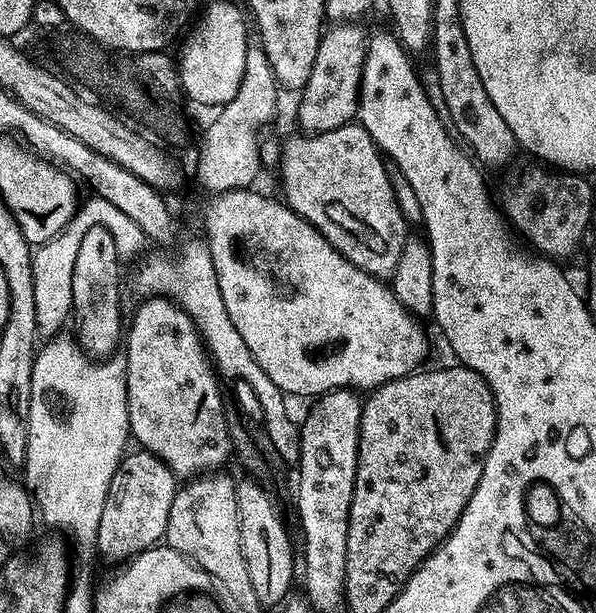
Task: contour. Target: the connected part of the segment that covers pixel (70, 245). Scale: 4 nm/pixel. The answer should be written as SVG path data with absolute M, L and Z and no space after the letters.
M92 198L80 205L77 213L71 218L71 222L66 226L60 234L55 238L51 238L46 244L40 245L33 253L33 285L35 286L35 318L37 319L38 333L53 332L49 334L57 334L62 331L61 328L70 319L73 310L73 299L71 298L71 274L75 274L75 258L79 255L79 244L83 242L83 236L87 234L87 230L91 230L91 226L110 227L114 222L122 219L121 212L111 204L100 198Z

